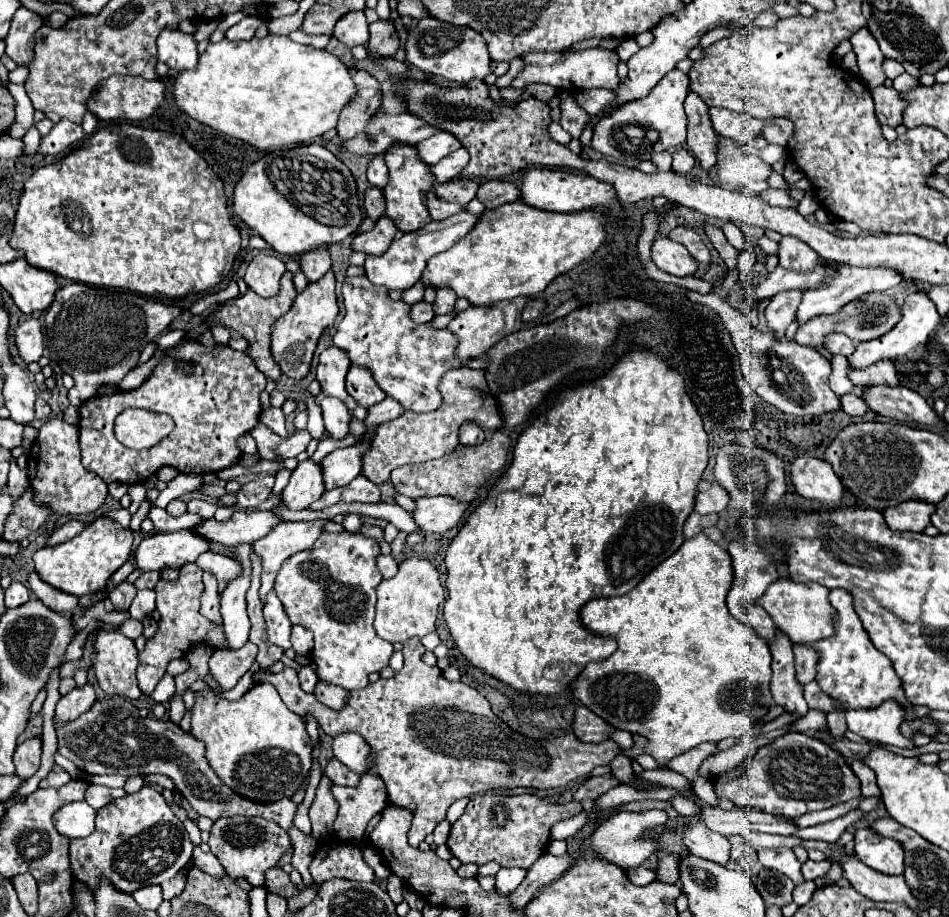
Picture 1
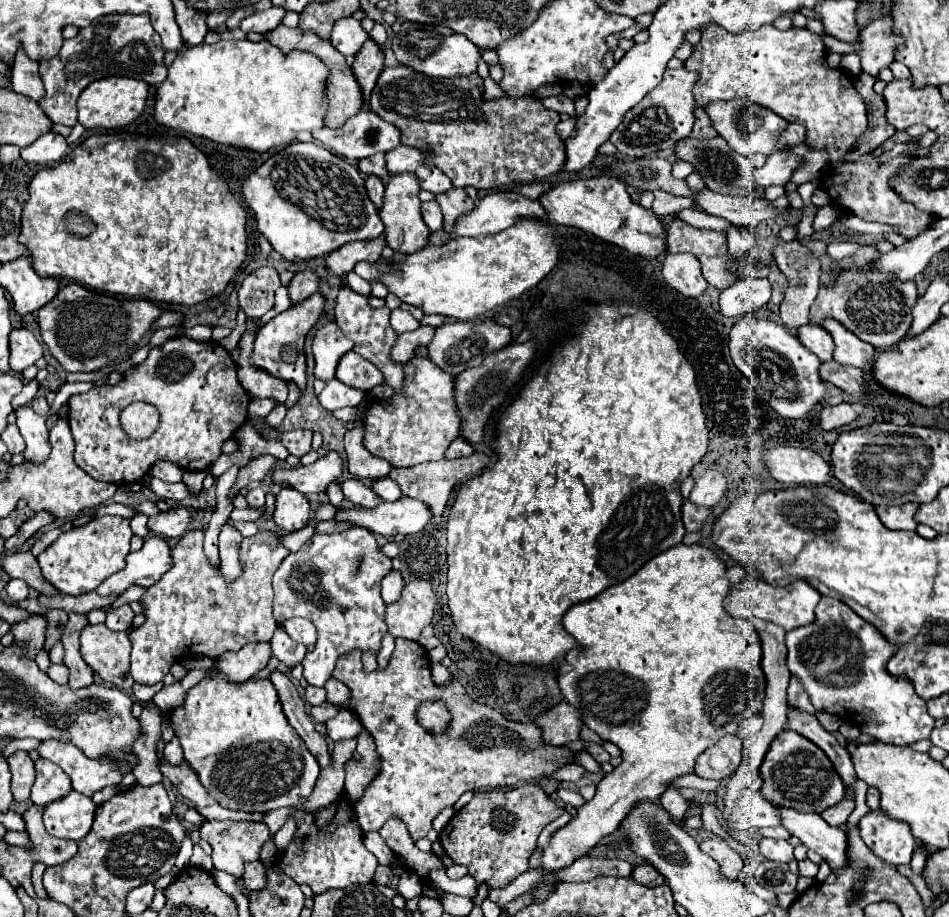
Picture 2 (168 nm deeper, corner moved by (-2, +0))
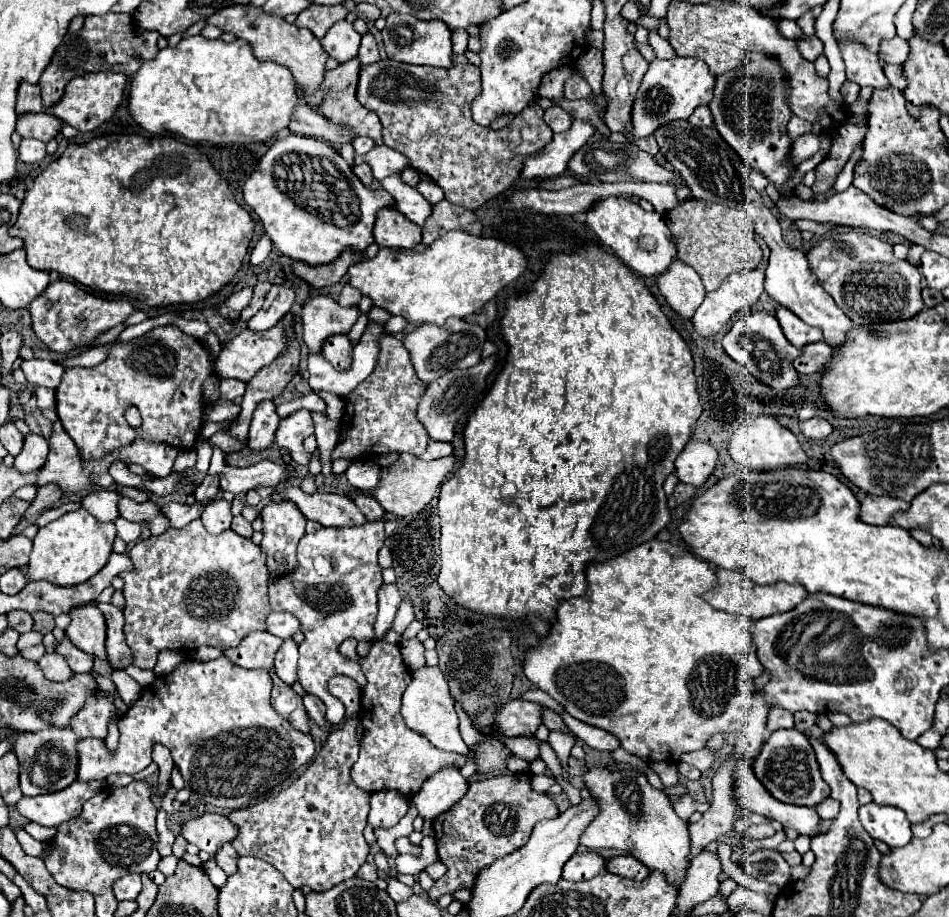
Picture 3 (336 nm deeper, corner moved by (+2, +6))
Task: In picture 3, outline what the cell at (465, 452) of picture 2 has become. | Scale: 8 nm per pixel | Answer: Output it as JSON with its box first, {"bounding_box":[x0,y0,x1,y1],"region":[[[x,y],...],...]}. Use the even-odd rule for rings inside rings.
{"bounding_box":[419,441,453,461],"region":[[[431,441],[425,449],[425,453],[419,455],[419,459],[427,461],[427,459],[439,459],[443,455],[451,455],[453,453],[453,447],[451,443],[439,443],[439,441]]]}

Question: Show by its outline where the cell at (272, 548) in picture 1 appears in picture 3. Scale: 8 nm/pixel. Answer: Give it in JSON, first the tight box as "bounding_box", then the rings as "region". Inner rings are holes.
{"bounding_box":[119,519,271,669],"region":[[[195,519],[183,529],[167,529],[157,537],[135,543],[127,555],[133,561],[133,569],[119,573],[119,577],[125,583],[123,633],[135,655],[133,665],[153,669],[157,655],[163,649],[197,649],[201,645],[217,645],[223,649],[237,647],[247,633],[265,629],[267,613],[271,613],[267,595],[269,573],[261,547],[257,547],[251,539],[241,537],[231,529],[211,535],[203,529],[203,523]]]}

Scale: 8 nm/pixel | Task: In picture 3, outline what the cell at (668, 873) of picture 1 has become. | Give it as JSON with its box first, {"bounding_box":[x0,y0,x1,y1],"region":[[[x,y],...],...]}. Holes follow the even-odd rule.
{"bounding_box":[607,855,649,881],"region":[[[619,855],[619,857],[607,859],[607,871],[635,881],[643,881],[649,875],[649,869],[643,863],[635,861],[635,857],[631,855]]]}

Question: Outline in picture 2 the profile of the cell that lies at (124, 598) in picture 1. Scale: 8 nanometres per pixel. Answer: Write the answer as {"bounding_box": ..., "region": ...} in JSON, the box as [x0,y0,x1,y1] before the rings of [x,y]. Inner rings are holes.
{"bounding_box":[105,605,135,631],"region":[[[121,605],[117,609],[111,609],[107,611],[107,621],[105,625],[109,629],[115,629],[115,631],[127,631],[131,627],[131,621],[133,621],[135,613],[131,611],[129,605]]]}

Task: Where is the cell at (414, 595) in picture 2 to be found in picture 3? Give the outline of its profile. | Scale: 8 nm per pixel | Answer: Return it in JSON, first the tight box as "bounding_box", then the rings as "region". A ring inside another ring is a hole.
{"bounding_box":[393,601,415,635],"region":[[[403,601],[401,607],[399,607],[399,611],[397,611],[397,617],[395,617],[395,621],[393,621],[393,631],[401,635],[401,633],[405,631],[405,627],[407,627],[413,619],[415,619],[415,615],[413,615],[413,605],[407,603],[407,601]]]}

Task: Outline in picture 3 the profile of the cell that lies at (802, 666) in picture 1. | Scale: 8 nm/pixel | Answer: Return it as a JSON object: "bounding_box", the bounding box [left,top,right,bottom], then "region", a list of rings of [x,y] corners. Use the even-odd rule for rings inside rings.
{"bounding_box":[767,709,793,733],"region":[[[771,709],[767,713],[767,731],[773,733],[777,729],[793,729],[793,713],[783,709]]]}

